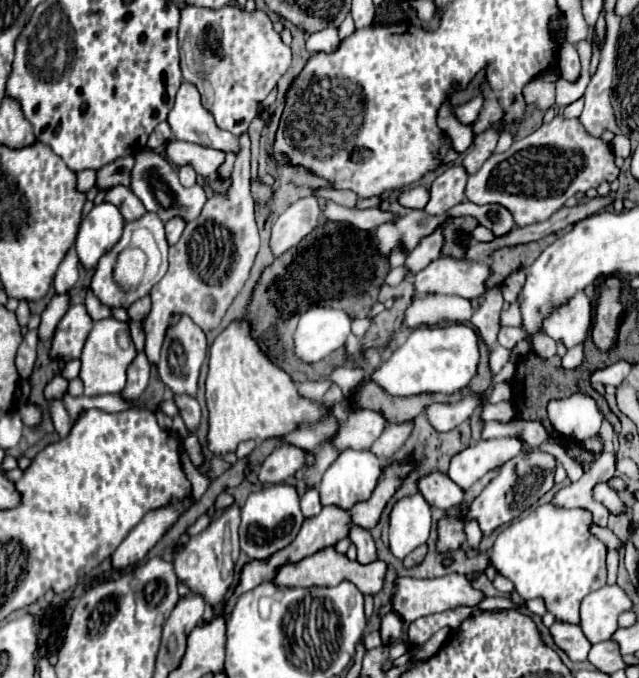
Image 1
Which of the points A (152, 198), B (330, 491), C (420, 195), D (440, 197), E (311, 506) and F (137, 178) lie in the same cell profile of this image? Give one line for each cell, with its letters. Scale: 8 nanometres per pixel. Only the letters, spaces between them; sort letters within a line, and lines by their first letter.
A F
B
C
D
E

